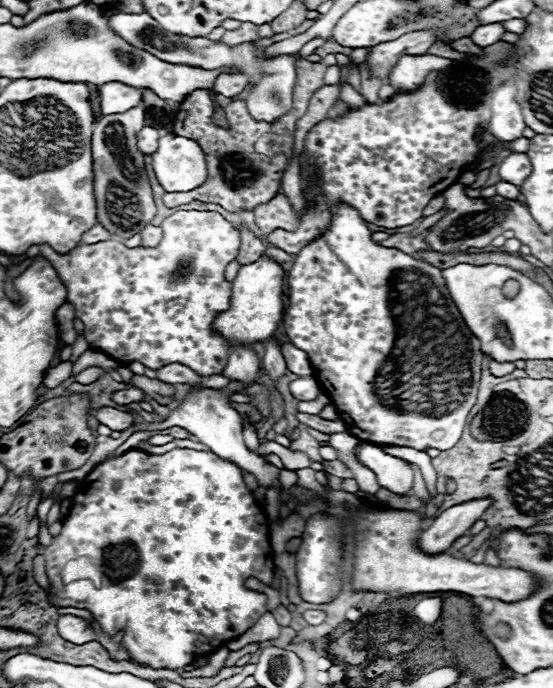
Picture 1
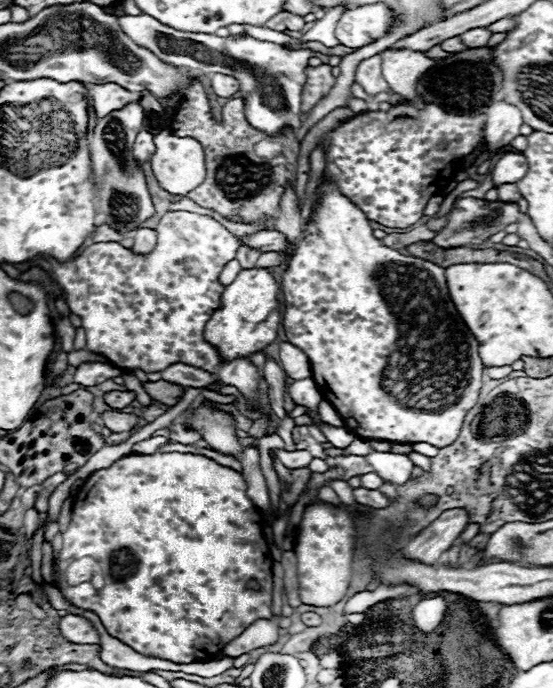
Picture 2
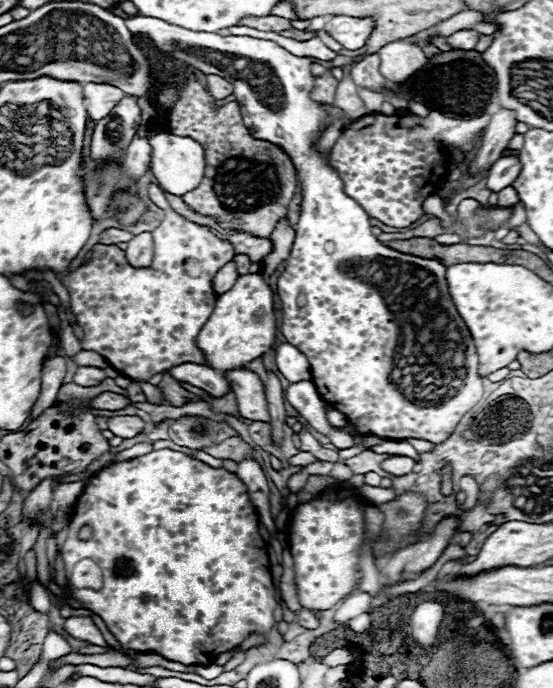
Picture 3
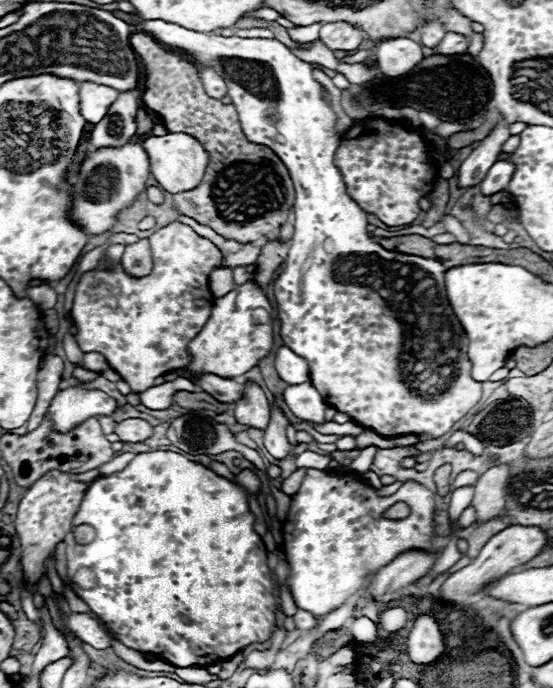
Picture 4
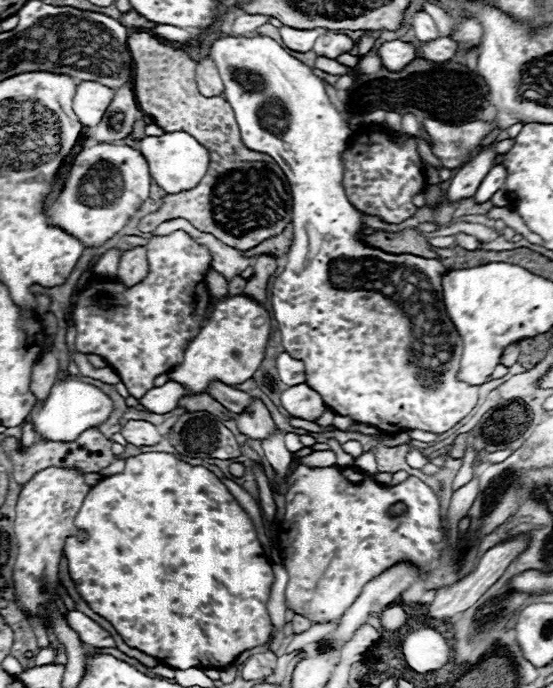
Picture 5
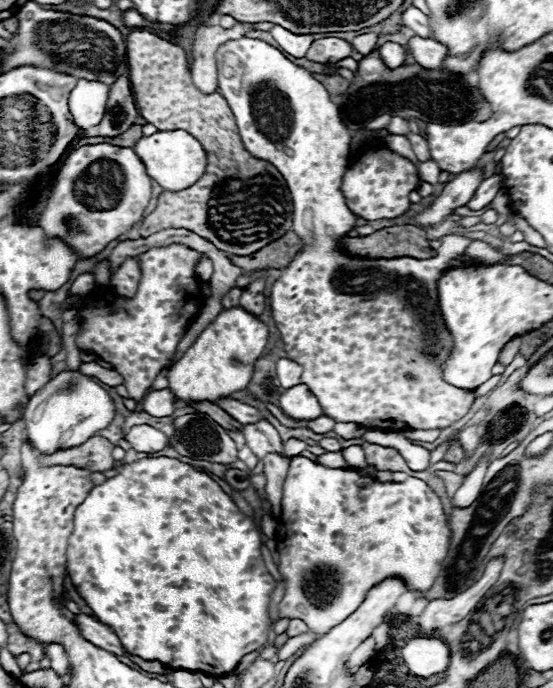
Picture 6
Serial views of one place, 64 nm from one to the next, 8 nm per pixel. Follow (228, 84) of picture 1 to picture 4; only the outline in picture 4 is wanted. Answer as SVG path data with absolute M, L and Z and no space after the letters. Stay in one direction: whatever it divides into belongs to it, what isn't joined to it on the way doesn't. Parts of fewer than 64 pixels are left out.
M200 68L198 70L198 76L202 80L202 86L204 86L204 92L210 96L210 98L222 98L226 96L228 88L226 88L226 82L214 72L214 68Z

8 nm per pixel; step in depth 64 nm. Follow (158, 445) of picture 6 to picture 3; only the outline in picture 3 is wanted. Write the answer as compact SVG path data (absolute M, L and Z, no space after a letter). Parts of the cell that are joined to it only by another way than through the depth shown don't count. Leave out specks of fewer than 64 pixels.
M138 416L108 418L108 430L114 432L114 436L120 436L120 438L134 438L138 434L144 434L146 428L148 428L148 424Z

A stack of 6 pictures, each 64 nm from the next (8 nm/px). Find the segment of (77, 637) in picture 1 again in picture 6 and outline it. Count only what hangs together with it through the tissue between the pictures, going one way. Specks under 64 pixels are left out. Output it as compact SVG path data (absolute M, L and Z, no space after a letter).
M78 614L76 620L78 620L78 630L82 632L82 636L86 640L90 640L94 646L98 646L110 654L116 654L116 656L126 656L124 646L120 644L116 632L110 626L102 624L86 614Z

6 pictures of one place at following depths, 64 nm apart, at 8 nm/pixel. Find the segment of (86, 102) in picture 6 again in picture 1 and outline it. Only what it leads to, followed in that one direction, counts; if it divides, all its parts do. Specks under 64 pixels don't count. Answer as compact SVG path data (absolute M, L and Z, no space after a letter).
M106 82L98 86L98 92L100 92L100 112L104 116L126 112L142 102L142 90L130 88L122 82Z

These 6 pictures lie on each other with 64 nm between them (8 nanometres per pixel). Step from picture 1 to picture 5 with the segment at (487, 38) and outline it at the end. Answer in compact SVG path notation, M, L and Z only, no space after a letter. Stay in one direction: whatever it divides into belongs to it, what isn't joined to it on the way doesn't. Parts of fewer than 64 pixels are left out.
M438 38L438 40L430 40L426 44L418 44L418 58L424 58L428 62L436 62L442 64L446 60L450 60L456 52L456 44L450 38Z

